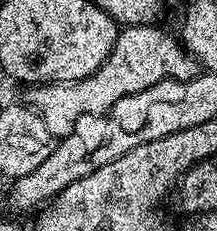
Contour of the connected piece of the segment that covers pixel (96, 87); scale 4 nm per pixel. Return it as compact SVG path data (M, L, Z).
M144 25L141 27L123 27L120 30L117 41L109 53L109 57L89 77L81 81L72 83L44 83L30 88L26 102L38 111L39 116L49 125L49 133L56 137L62 137L70 133L77 117L86 115L102 115L104 111L109 110L114 103L121 101L121 97L141 93L141 89L149 89L153 85L160 83L162 79L193 79L197 74L197 64L190 55L187 54L186 47L174 34L166 35L159 28L159 25Z

